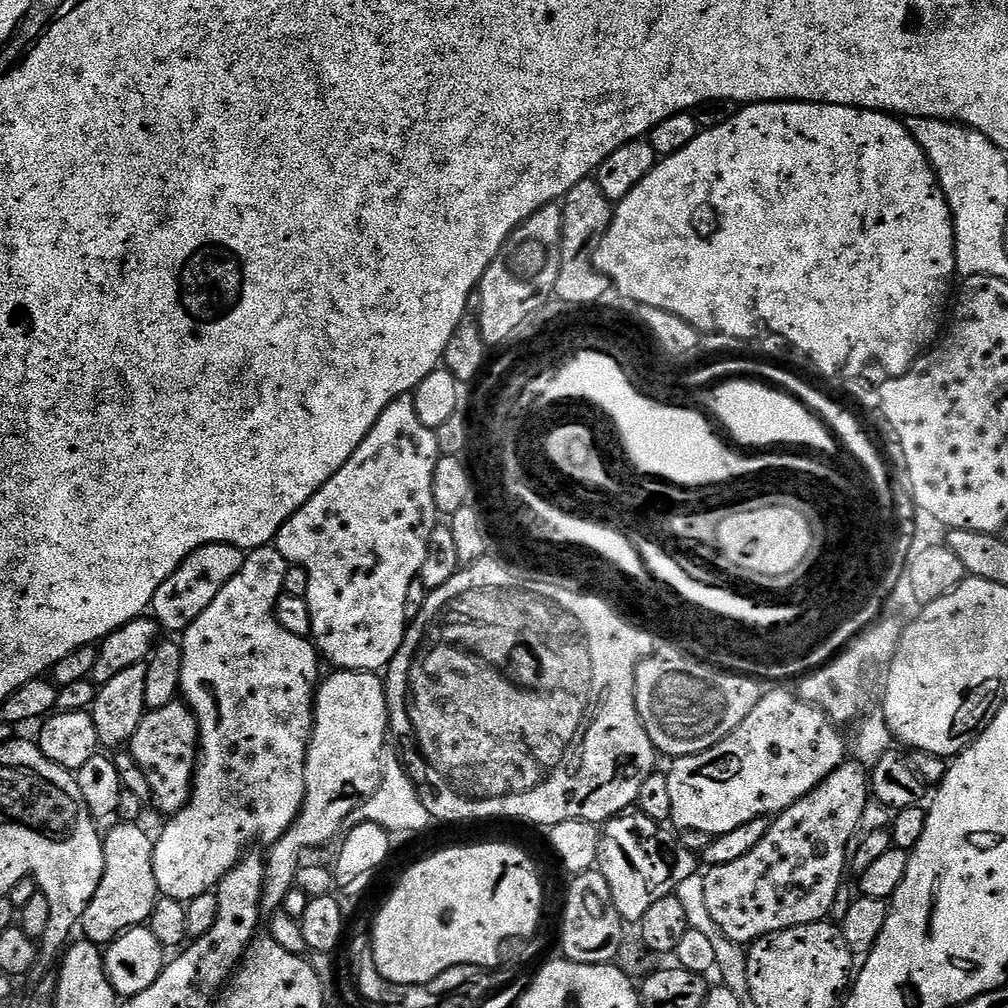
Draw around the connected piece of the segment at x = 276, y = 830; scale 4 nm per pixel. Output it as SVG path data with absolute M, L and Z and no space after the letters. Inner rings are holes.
M274 546L253 548L244 557L242 570L218 590L218 598L202 610L202 614L194 623L185 628L182 633L182 666L180 689L183 703L191 708L196 715L196 725L200 731L198 737L198 763L196 773L192 776L192 795L189 796L186 806L167 821L168 825L160 832L160 837L155 837L152 845L152 861L154 862L154 878L156 890L160 896L169 896L181 902L187 902L198 898L198 894L206 894L213 891L221 878L244 859L251 844L264 844L271 846L286 834L286 830L298 818L298 814L304 805L306 794L306 758L308 757L308 739L312 737L312 713L316 706L316 689L321 683L320 664L315 643L311 639L290 634L290 630L282 630L282 626L276 617L276 600L284 592L284 579L289 570L289 563L284 555Z

